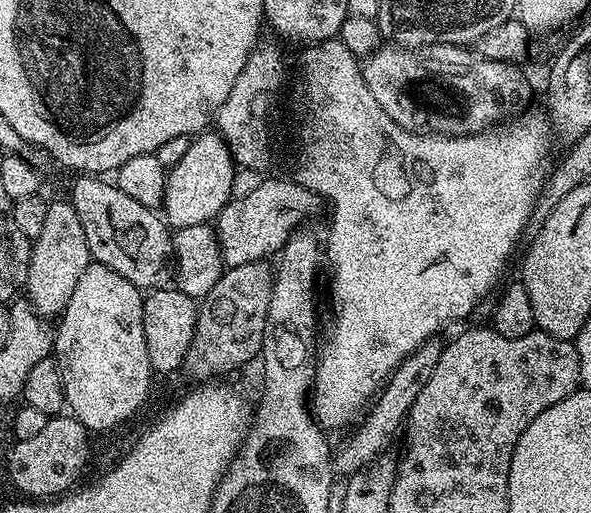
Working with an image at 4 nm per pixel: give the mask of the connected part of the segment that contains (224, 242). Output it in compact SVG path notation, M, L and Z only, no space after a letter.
M277 177L259 182L250 193L240 197L241 194L229 201L215 219L221 260L229 267L253 264L280 254L289 236L308 222L305 220L313 209L313 197L303 186L293 181L280 181Z

